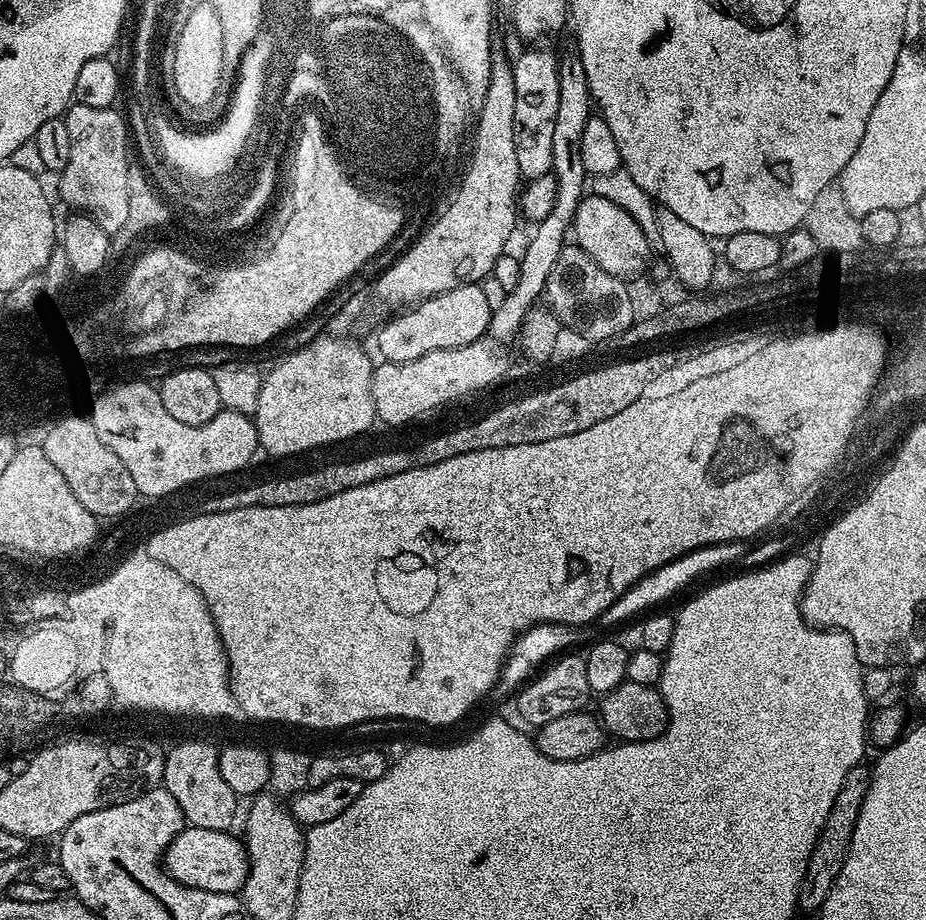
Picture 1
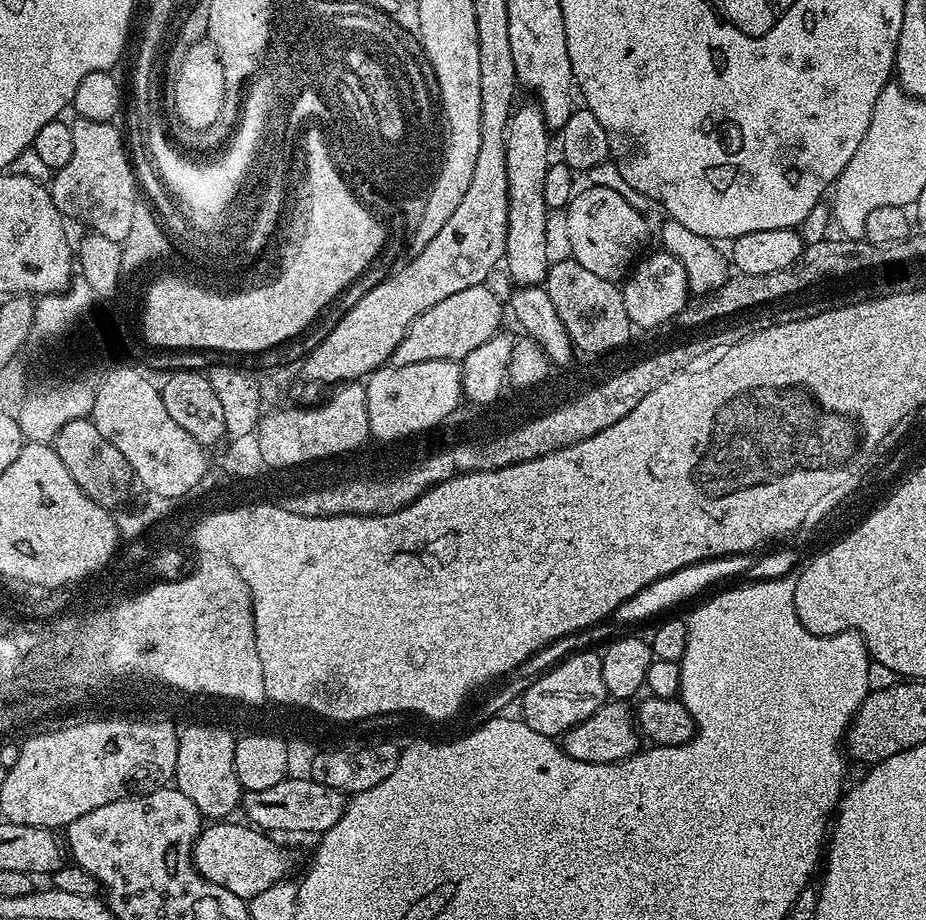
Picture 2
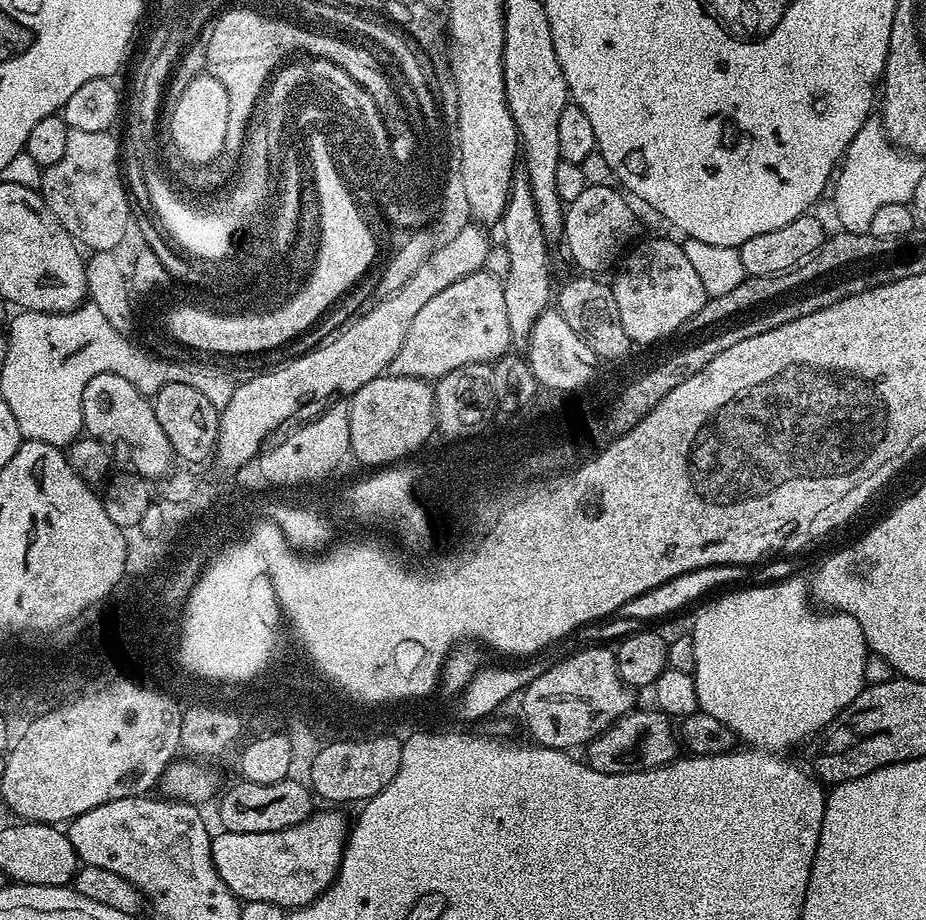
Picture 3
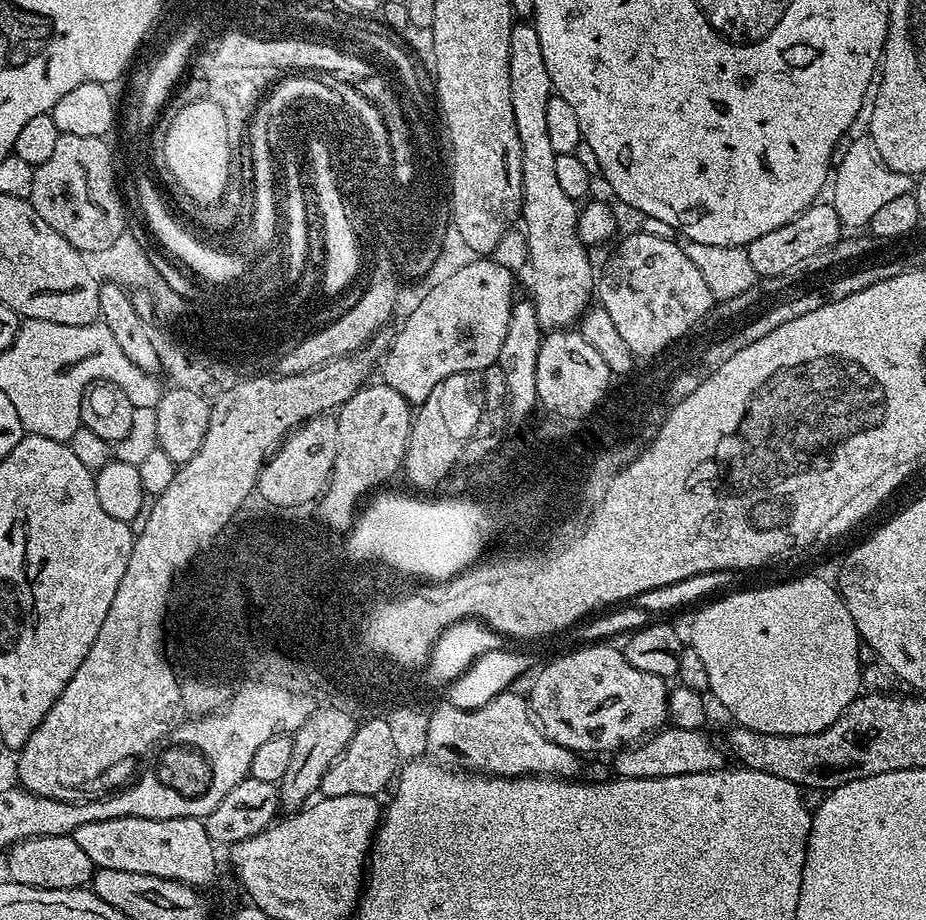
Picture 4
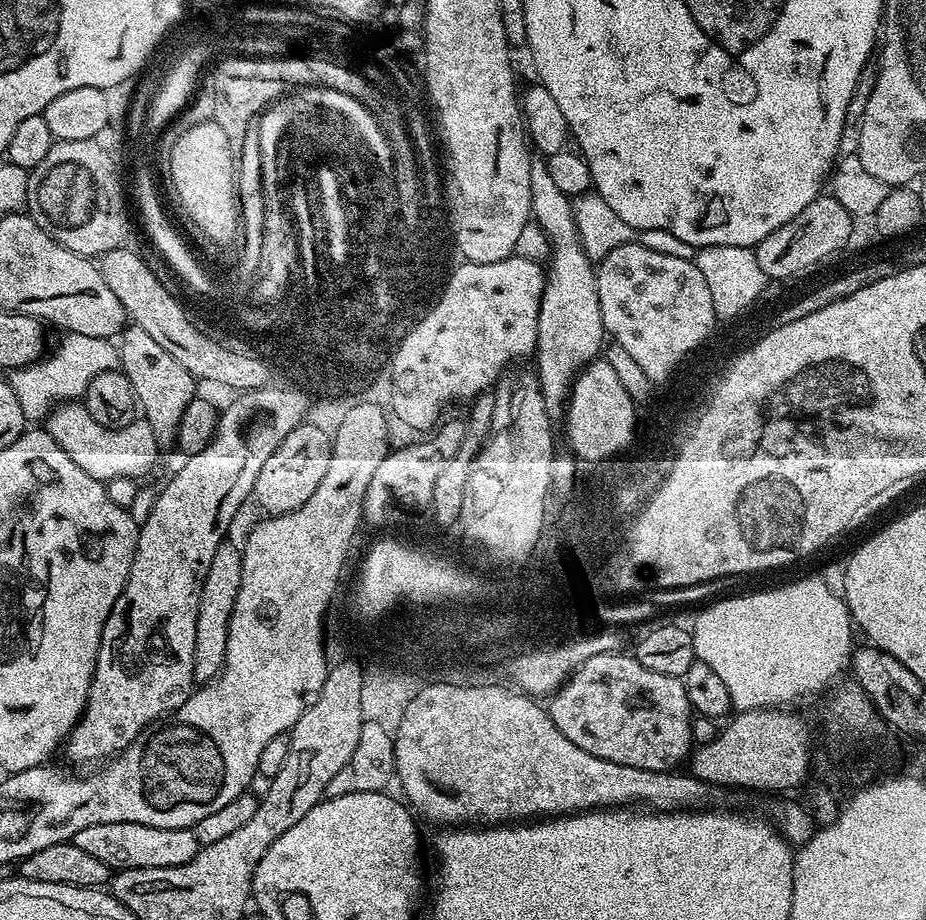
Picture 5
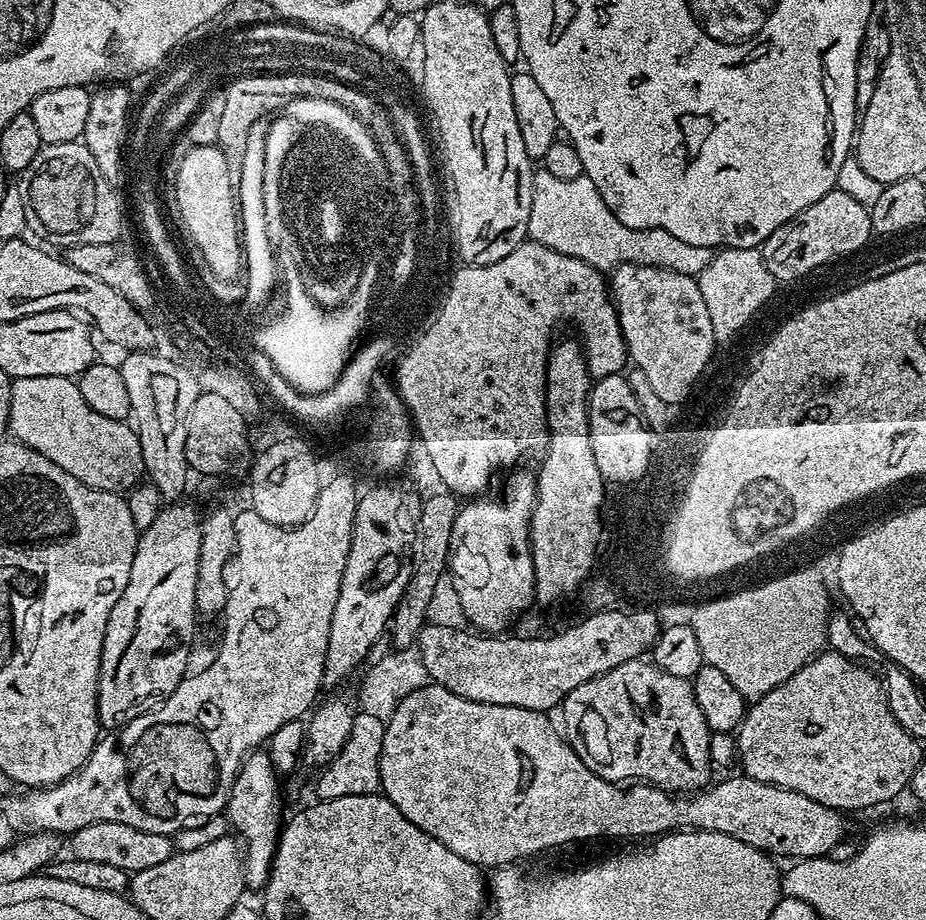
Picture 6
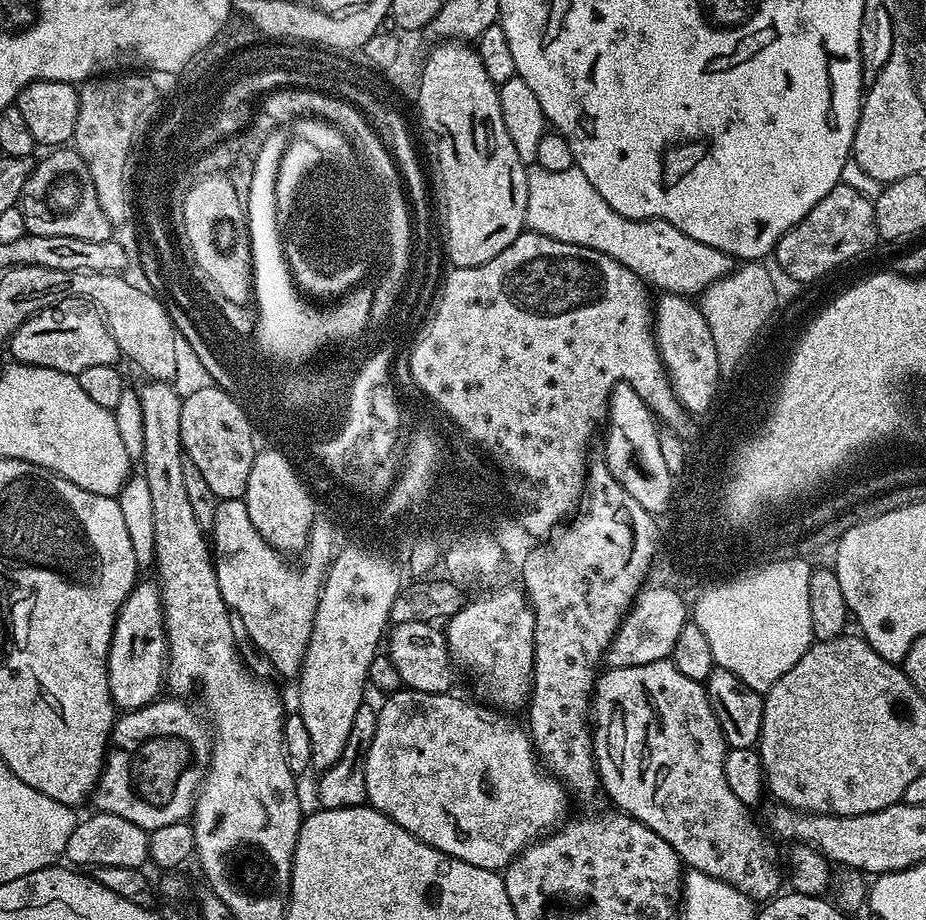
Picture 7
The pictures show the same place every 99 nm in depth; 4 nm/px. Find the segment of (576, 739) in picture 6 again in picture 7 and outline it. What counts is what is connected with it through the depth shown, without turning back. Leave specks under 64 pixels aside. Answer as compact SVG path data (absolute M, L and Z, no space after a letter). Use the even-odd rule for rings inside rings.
M671 659L646 662L646 666L608 668L597 675L594 689L594 755L599 787L603 791L604 788L608 791L609 798L616 803L613 805L619 811L627 812L635 820L642 822L650 830L654 830L654 834L666 838L666 842L670 842L670 846L674 846L674 850L680 855L681 861L689 869L718 876L722 880L727 880L738 891L751 896L753 901L767 902L781 891L780 883L785 883L786 872L784 868L783 870L780 869L780 852L776 849L777 841L763 827L760 829L756 825L755 818L748 813L751 812L749 805L743 804L734 794L734 790L730 790L730 782L726 782L724 759L728 749L728 745L724 743L722 730L718 726L718 718L710 706L707 687L694 678L686 678L686 674L682 674L682 670L678 670L678 666L674 666Z

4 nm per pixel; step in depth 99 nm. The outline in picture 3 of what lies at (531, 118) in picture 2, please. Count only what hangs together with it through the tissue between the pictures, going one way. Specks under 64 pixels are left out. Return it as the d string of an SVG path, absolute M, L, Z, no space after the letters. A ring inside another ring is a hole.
M523 174L512 178L506 210L498 221L499 228L504 235L502 243L510 258L510 274L502 278L506 294L506 319L510 321L512 344L524 346L531 336L535 320L553 303L554 284L552 288L552 268L548 265L550 240L542 230L538 206L534 206L534 194L530 194L530 182Z

